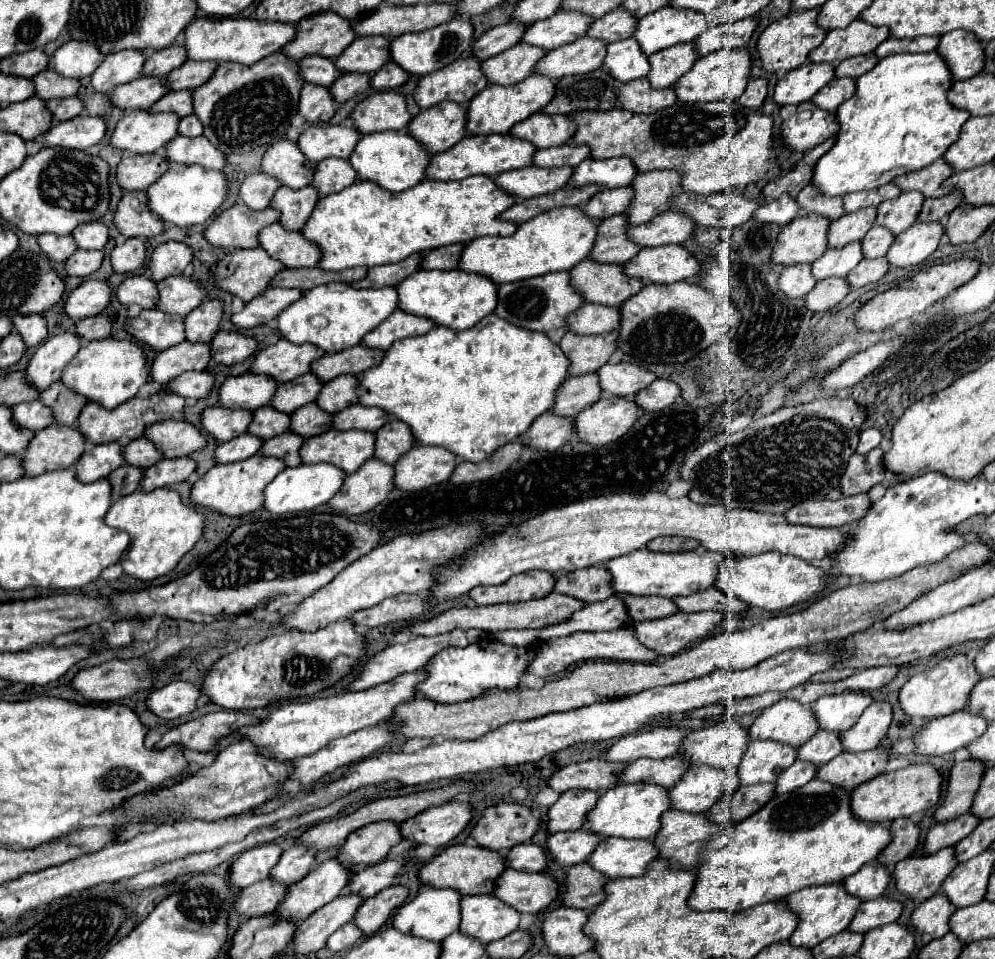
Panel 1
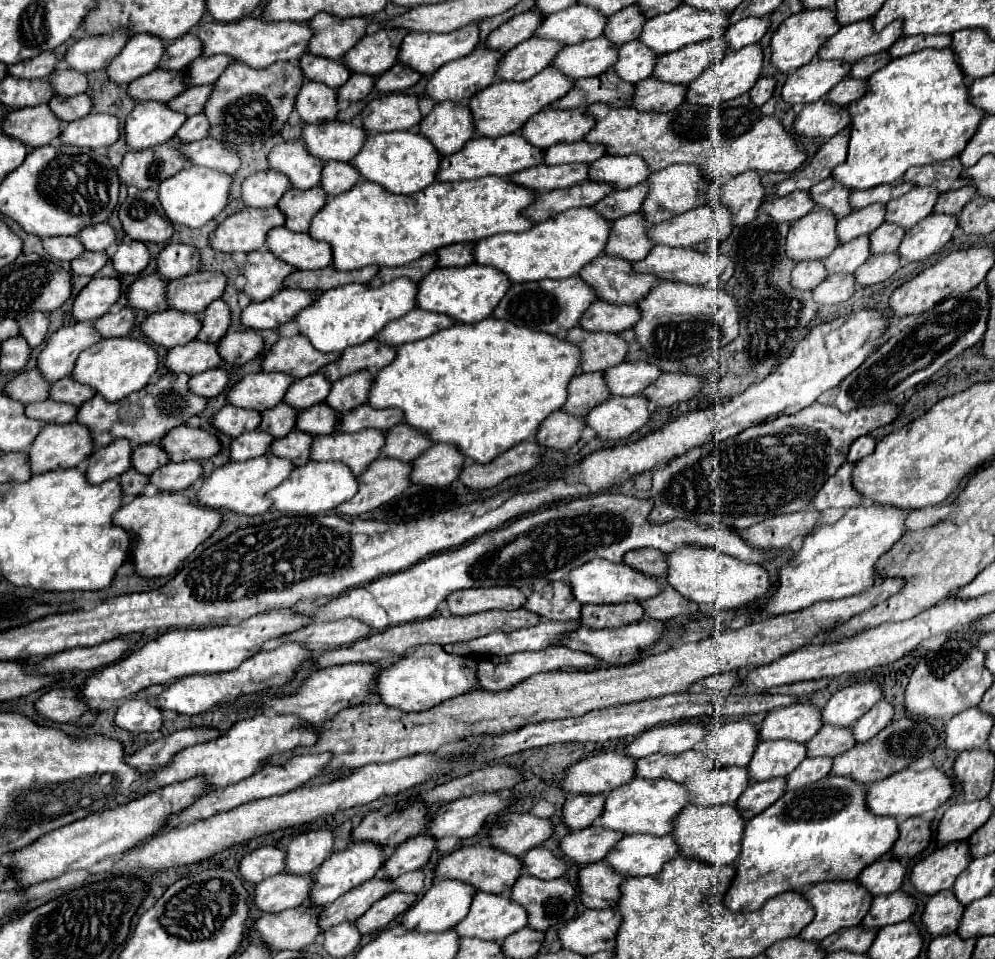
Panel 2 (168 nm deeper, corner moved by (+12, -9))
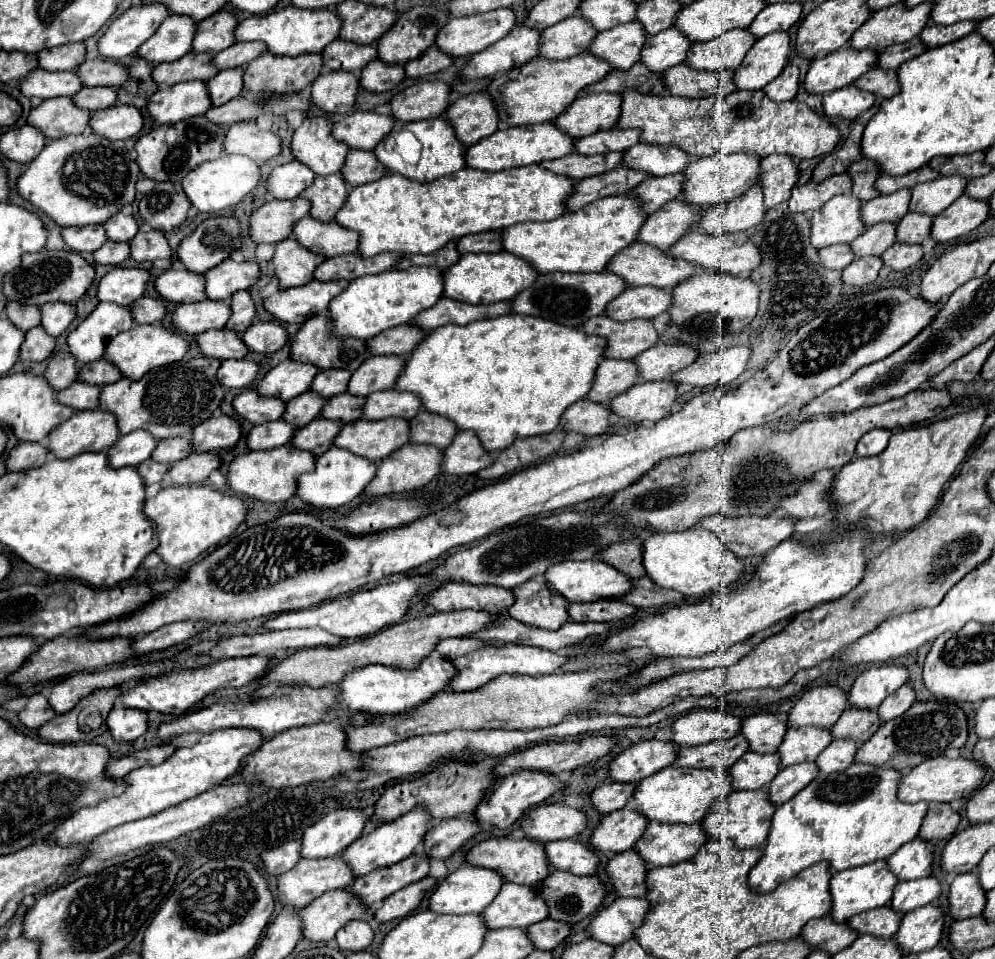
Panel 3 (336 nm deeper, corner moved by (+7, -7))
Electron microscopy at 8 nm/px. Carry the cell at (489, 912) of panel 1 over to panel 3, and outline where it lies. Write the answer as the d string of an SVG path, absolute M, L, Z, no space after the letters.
M505 882L497 898L483 910L481 916L489 930L527 928L547 918L547 906L535 888Z

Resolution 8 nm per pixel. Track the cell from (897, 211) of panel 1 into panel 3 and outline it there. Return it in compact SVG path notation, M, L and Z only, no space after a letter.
M939 176L927 184L911 188L909 212L937 216L963 194L965 184L967 180L963 180L961 176Z

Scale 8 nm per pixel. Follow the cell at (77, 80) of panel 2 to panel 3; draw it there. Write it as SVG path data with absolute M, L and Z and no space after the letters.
M91 60L91 62L83 62L77 70L77 76L81 78L81 84L87 88L95 88L95 86L119 86L127 80L127 72L117 66L115 62L109 60Z

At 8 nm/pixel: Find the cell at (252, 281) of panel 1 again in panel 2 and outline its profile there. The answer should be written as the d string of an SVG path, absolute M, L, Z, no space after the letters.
M270 250L250 252L248 262L244 264L246 286L244 292L254 300L262 302L270 298L274 292L284 288L284 278L292 274L296 268L276 258Z

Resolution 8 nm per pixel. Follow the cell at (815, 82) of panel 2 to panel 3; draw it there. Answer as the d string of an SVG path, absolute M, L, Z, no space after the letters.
M839 48L837 52L815 58L805 76L805 90L809 94L835 92L853 84L859 76L875 66L875 52L855 52L853 48Z

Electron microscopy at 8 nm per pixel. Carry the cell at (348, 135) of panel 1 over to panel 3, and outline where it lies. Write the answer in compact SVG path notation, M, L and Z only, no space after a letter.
M353 112L337 118L333 122L331 134L335 140L347 144L355 150L373 150L375 144L391 132L395 120L391 116L381 116L375 112Z

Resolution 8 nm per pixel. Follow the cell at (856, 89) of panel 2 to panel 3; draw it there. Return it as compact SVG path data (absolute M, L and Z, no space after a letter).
M871 68L867 74L863 74L859 80L855 80L853 86L859 90L867 90L879 98L889 98L899 92L897 72L887 72L881 68Z

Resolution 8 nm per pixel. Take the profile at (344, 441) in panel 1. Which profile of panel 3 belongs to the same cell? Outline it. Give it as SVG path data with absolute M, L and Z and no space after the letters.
M357 420L343 424L333 440L333 446L349 450L371 462L379 462L409 440L407 420Z

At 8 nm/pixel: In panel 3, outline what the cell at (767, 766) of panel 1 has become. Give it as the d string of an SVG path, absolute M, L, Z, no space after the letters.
M811 726L789 728L777 750L779 764L785 768L785 766L801 764L801 762L813 762L815 756L819 756L819 752L831 740L833 738L829 730L823 730L823 728L811 728Z

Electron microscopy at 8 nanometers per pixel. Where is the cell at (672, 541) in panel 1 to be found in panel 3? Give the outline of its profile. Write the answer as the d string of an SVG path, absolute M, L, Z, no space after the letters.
M631 540L623 544L613 544L603 552L603 562L613 564L617 570L625 572L631 578L641 578L645 576L645 566L643 566L643 544Z

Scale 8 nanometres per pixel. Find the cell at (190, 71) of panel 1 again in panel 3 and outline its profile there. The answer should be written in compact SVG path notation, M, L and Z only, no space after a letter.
M239 42L239 44L229 46L229 48L223 50L223 52L217 52L211 62L213 62L219 70L229 70L229 68L245 66L247 62L255 60L255 58L261 56L263 52L265 52L265 48L263 48L263 44L259 44L259 42Z

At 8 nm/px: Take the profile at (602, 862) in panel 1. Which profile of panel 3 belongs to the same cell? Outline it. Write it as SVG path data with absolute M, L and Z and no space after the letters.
M649 824L633 850L649 868L661 868L689 860L705 842L699 824Z

